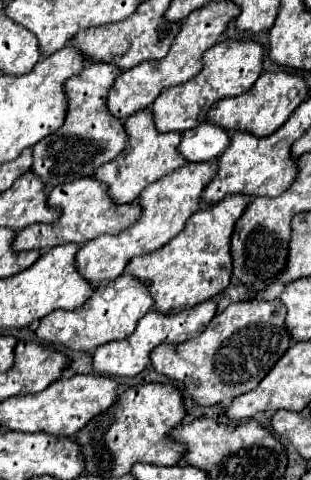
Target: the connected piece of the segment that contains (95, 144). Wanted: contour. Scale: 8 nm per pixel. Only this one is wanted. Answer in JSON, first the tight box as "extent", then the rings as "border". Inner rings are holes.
{"extent":[32,62,126,190],"border":[[[92,62],[78,76],[66,82],[64,88],[70,100],[66,122],[60,130],[34,146],[32,172],[40,176],[42,182],[46,182],[46,190],[52,190],[62,182],[92,176],[98,166],[110,162],[126,148],[126,130],[122,126],[122,120],[114,118],[106,106],[108,90],[114,86],[120,72],[122,70],[118,70],[114,64]]]}

